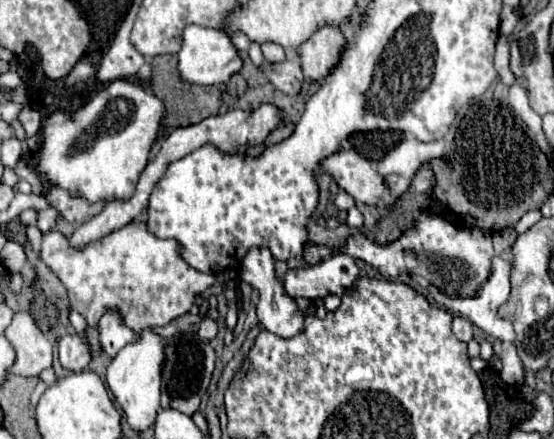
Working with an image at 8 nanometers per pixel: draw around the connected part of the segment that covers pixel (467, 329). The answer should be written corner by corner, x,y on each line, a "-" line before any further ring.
454,317
454,321
452,321
452,331
454,331
454,335
462,341
462,343
468,343
470,339
472,339
472,325
464,319
464,317

